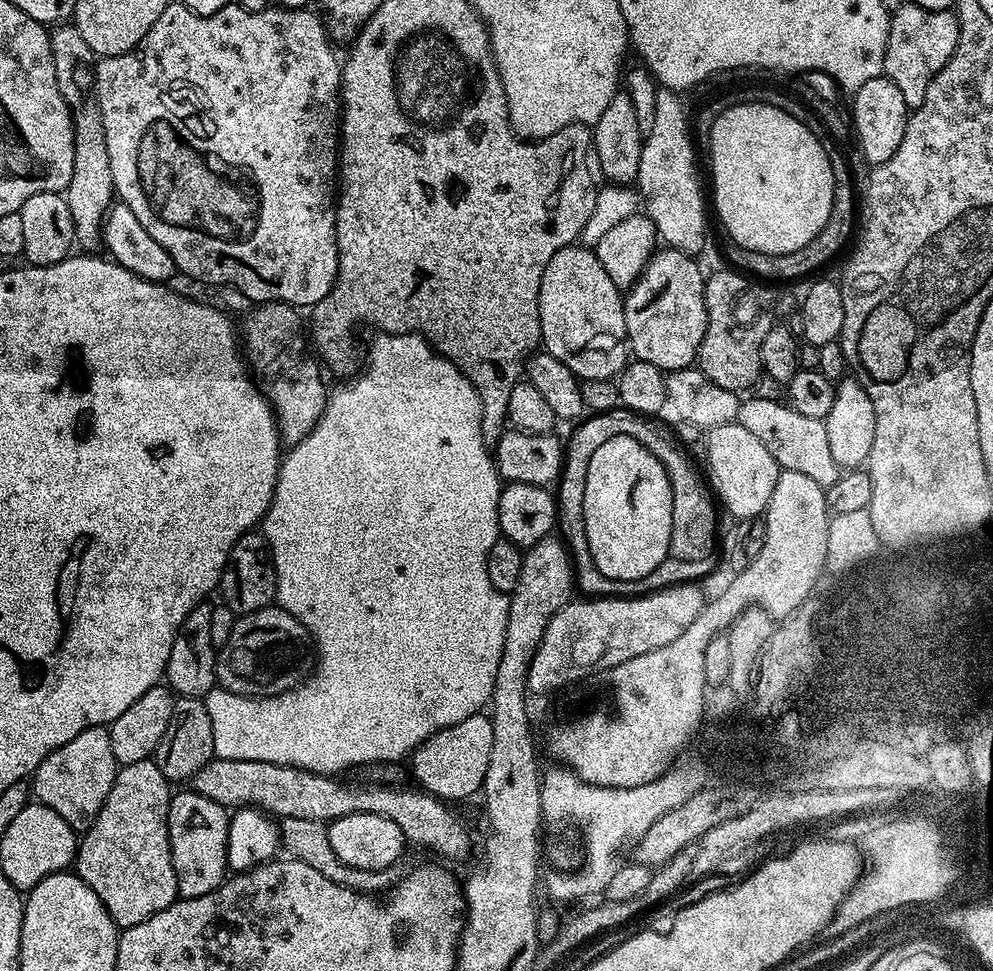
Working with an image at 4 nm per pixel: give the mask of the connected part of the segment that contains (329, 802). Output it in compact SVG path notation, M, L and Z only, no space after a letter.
M213 758L192 777L190 788L191 791L202 794L202 798L218 802L223 808L240 810L245 806L255 806L284 820L306 818L331 822L350 814L378 814L382 818L390 818L390 822L394 822L394 826L402 830L409 845L422 844L426 848L433 848L448 860L464 860L471 854L472 840L468 837L463 822L448 809L451 807L439 796L432 796L416 786L347 788L342 781L336 779L340 778L274 762Z

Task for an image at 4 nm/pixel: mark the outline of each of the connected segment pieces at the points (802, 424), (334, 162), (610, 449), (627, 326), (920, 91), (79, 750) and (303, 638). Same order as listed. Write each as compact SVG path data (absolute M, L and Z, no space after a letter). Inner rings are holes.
M753 394L747 399L741 403L735 423L746 426L750 434L758 437L762 446L766 446L766 450L774 454L783 471L806 474L806 478L814 478L814 482L825 486L834 483L841 476L842 469L830 455L830 442L826 439L826 426L822 420L806 418L806 414L798 414L798 410L781 401L770 401Z
M170 2L166 6L166 10L162 10L158 22L154 22L154 26L150 26L150 30L146 30L146 38L142 38L142 42L138 42L138 46L134 46L126 54L97 59L94 104L102 118L102 130L106 138L106 154L110 154L110 174L112 175L112 187L115 195L118 197L119 203L130 206L130 210L134 210L134 218L138 218L142 230L146 230L146 234L150 234L150 238L154 238L154 242L158 242L158 246L162 246L166 250L166 254L170 254L170 258L174 258L177 273L181 277L183 275L189 276L190 279L201 280L204 284L229 284L230 287L237 288L242 295L256 300L255 302L315 306L319 300L326 298L326 294L330 294L330 290L336 284L336 275L340 265L338 246L336 245L336 202L338 199L338 145L342 139L340 135L342 123L342 60L341 57L336 57L336 52L332 47L334 44L329 37L323 19L317 13L315 16L312 10L308 8L269 6L257 12L251 12L242 7L239 2L230 2L222 10L218 10L209 16L203 16L194 10L190 10L182 2Z
M612 436L590 458L588 468L584 472L584 499L582 501L582 531L586 534L586 542L590 542L590 554L594 558L594 566L602 574L606 574L608 580L641 580L650 575L662 561L670 555L670 540L672 536L672 487L668 481L668 470L662 466L662 462L653 452L646 450L634 438L629 436Z
M661 247L652 253L644 273L641 274L624 296L624 331L626 343L631 355L642 362L650 362L650 366L658 366L667 374L683 368L693 367L697 363L702 346L702 338L708 325L708 307L704 301L704 282L706 272L703 272L691 255L678 249Z
M905 2L897 12L891 13L888 21L886 50L884 51L883 75L892 80L894 86L898 86L898 90L902 94L902 102L906 102L906 106L910 110L922 106L922 98L926 98L926 86L930 86L932 77L938 74L938 70L942 70L942 66L946 66L946 62L950 62L950 58L954 54L954 46L958 46L959 33L960 27L956 21L955 11L952 10L935 12L926 10L914 2Z
M84 728L78 738L70 738L66 746L58 746L58 750L37 766L30 777L30 792L39 803L50 806L54 814L66 818L78 834L83 834L98 818L106 794L110 794L110 786L114 786L117 771L114 750L110 750L108 728Z
M269 606L257 612L243 613L237 619L230 638L216 653L216 679L219 687L239 696L275 696L277 692L287 692L297 684L304 683L314 668L314 641L308 635L306 626L298 622L285 608Z

